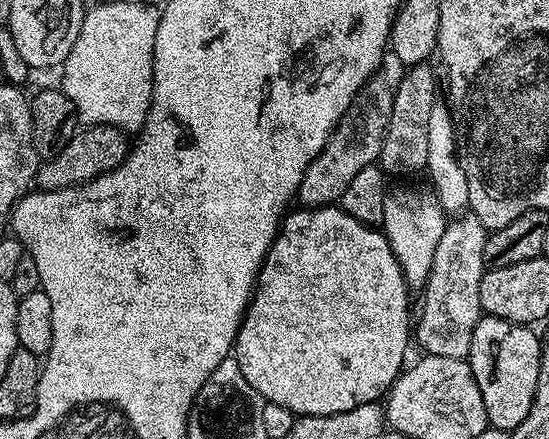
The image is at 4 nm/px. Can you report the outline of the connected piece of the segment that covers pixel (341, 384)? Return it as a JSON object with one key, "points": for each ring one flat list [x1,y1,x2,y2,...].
{"points":[[338,204,323,205,320,209,306,207,296,208,284,216,279,234,265,255,259,275,255,278,255,291,251,294,251,303,243,314,243,322,239,325,239,334,235,337,233,356,241,367,241,375,249,379,249,383,257,390,264,401,281,403,281,407,289,407,289,411,299,417,309,415,337,415,341,411,353,411,353,407,361,407,361,403,379,401,394,385,399,374,405,368,403,360,407,357,407,344,413,341,413,313,411,317,411,299,407,288,407,280,393,255,393,247,389,247,387,237,378,228,353,219]]}

